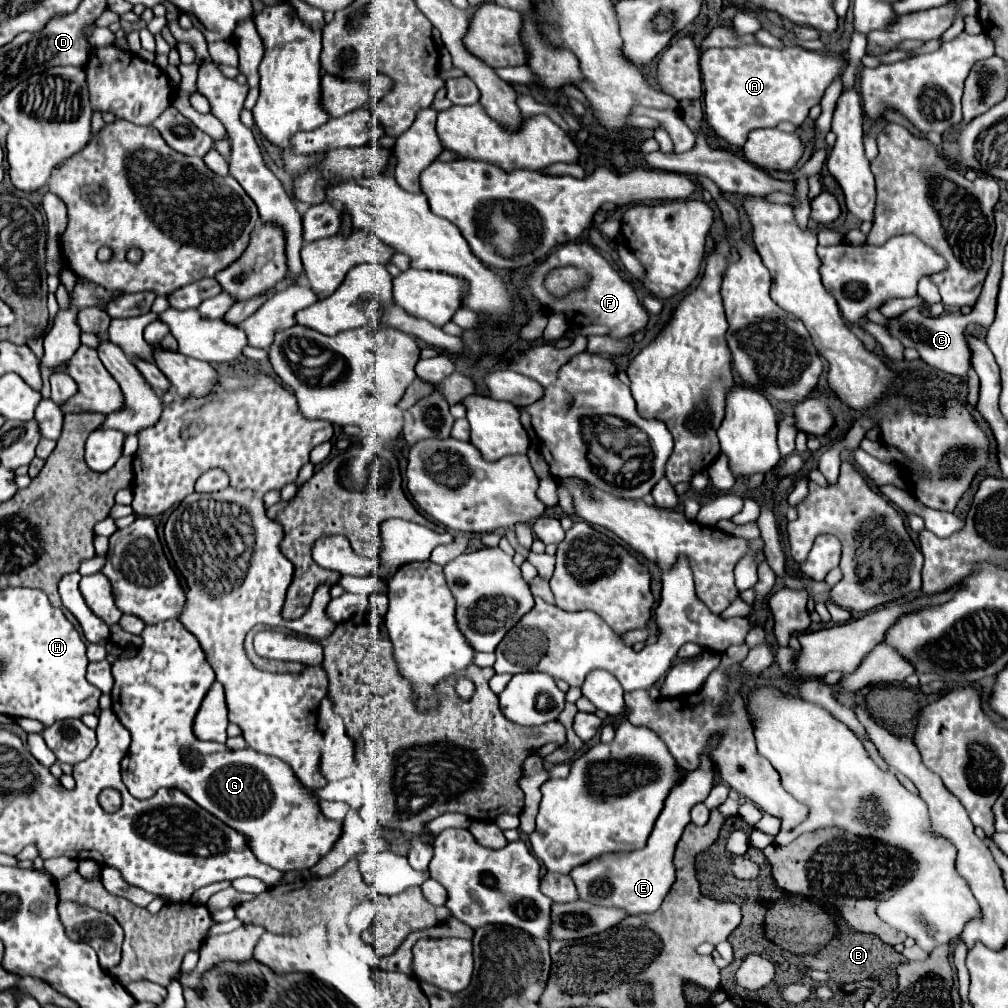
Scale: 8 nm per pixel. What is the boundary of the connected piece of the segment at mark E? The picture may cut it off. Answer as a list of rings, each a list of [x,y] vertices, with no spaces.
[[[708,758],[702,760],[698,770],[686,772],[680,784],[668,794],[664,810],[648,838],[648,844],[640,850],[632,852],[616,852],[616,854],[604,854],[596,860],[590,860],[588,864],[582,864],[570,872],[578,894],[582,900],[598,904],[598,906],[616,906],[624,908],[628,914],[644,914],[644,912],[656,912],[672,888],[676,880],[676,868],[674,868],[674,848],[690,822],[690,808],[702,800],[706,800],[714,786],[714,772]]]

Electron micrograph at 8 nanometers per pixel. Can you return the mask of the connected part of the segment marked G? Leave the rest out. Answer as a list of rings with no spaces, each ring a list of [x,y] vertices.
[[[166,620],[162,624],[146,626],[140,638],[142,646],[138,654],[116,660],[112,666],[116,680],[112,690],[112,710],[132,734],[130,750],[122,760],[122,780],[130,794],[138,800],[146,800],[162,786],[180,788],[198,806],[244,834],[250,850],[260,862],[282,872],[312,868],[324,854],[334,848],[336,840],[340,840],[342,822],[328,820],[320,810],[320,798],[306,790],[292,768],[288,768],[278,758],[260,754],[252,748],[230,750],[226,744],[202,742],[192,734],[194,716],[214,682],[214,670],[206,662],[198,640],[180,624],[180,620]]]

